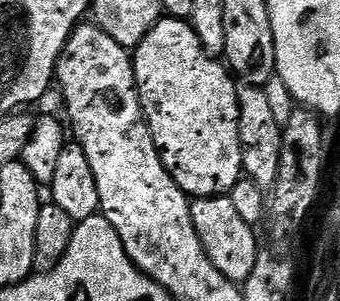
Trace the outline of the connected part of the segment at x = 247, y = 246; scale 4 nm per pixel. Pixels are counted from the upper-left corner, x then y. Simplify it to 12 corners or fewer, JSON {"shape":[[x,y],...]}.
{"shape":[[228,195],[191,207],[211,266],[245,285],[259,255],[254,225]]}

